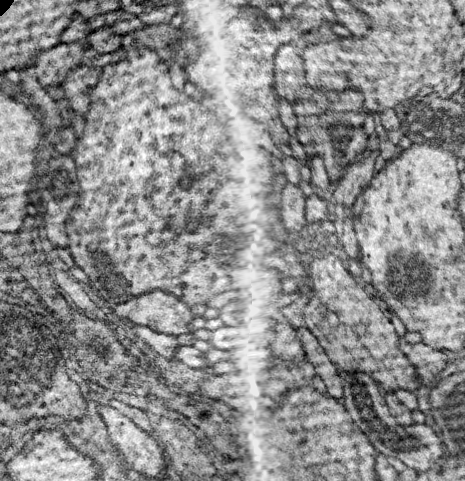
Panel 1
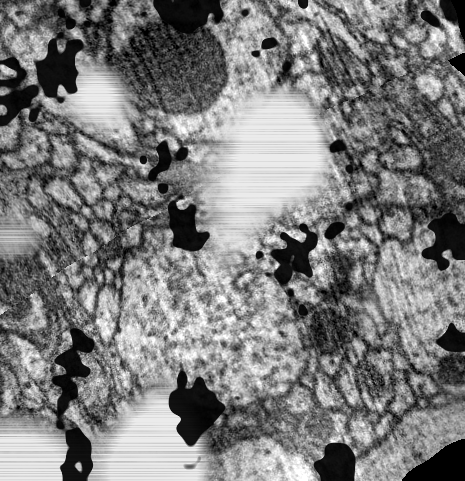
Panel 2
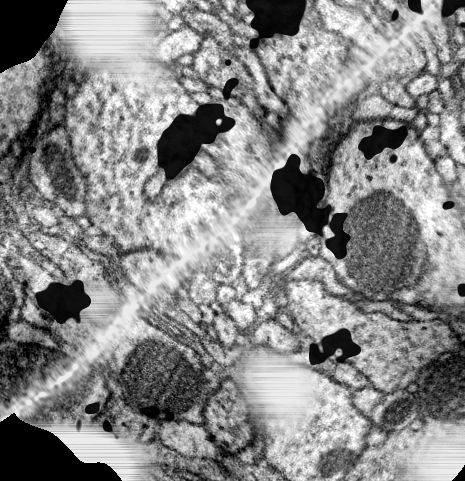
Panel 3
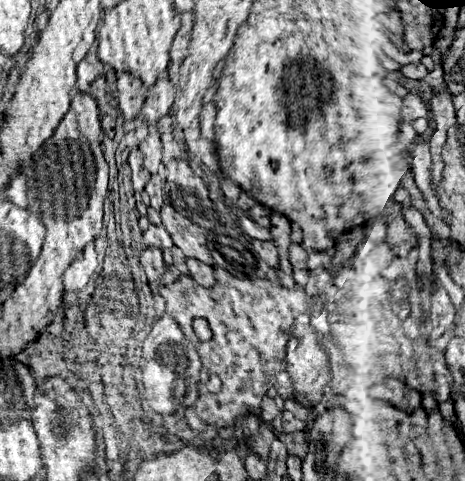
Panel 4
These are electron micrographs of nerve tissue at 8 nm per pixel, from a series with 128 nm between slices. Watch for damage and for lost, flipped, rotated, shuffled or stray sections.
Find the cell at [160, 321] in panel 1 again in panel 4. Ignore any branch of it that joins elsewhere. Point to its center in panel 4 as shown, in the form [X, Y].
[151, 261]

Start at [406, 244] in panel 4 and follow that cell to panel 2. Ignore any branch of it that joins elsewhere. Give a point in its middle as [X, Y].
[315, 86]

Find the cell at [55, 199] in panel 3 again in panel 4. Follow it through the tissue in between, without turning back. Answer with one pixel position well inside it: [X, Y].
[169, 365]

